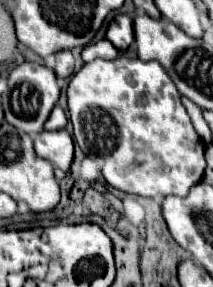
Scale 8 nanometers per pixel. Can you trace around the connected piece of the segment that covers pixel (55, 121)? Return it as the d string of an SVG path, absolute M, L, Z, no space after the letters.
M57 103L57 105L53 107L53 111L51 111L51 115L49 115L47 123L45 123L45 129L49 129L49 131L55 131L55 129L61 129L61 127L65 127L65 125L67 125L65 111L63 111L63 109L61 109L61 105Z

